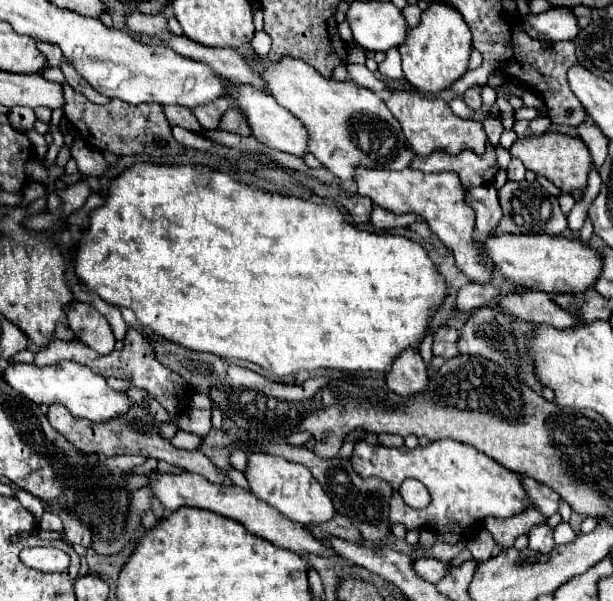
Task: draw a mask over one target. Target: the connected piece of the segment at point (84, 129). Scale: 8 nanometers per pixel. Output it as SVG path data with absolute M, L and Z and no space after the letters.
M63 85L65 89L65 117L73 123L73 127L79 131L81 139L101 151L109 151L113 155L143 155L143 159L159 161L163 157L173 157L185 153L185 147L175 141L171 135L171 125L167 123L167 117L163 115L163 107L159 103L141 103L141 105L129 105L121 99L113 99L107 105L95 105L89 99L85 99L81 93L73 91L69 85Z

